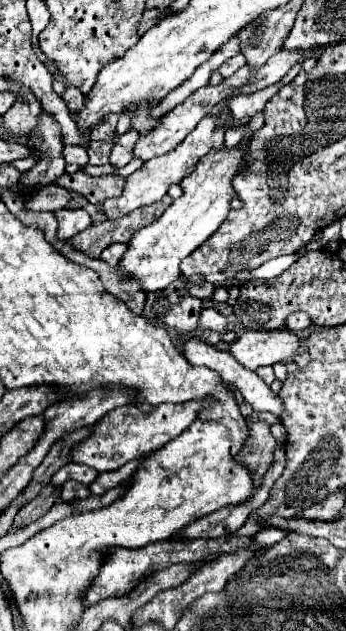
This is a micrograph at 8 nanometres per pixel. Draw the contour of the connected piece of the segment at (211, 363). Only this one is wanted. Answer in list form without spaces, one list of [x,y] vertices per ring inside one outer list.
[[[190,338],[190,340],[184,340],[182,344],[184,344],[184,354],[186,354],[186,358],[188,358],[192,364],[196,364],[196,366],[206,366],[206,368],[218,372],[226,384],[232,384],[234,388],[240,390],[240,394],[242,394],[244,400],[254,408],[254,412],[270,412],[270,414],[274,414],[276,418],[282,416],[282,398],[276,396],[276,394],[270,390],[270,386],[266,386],[266,384],[256,376],[256,372],[246,370],[236,358],[232,358],[230,352],[218,350],[218,348],[214,348],[214,346],[208,346],[208,344],[202,342],[200,338]]]

